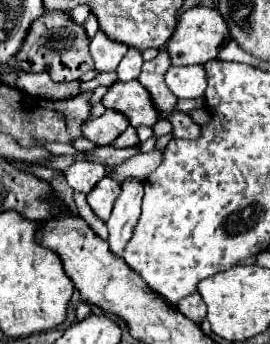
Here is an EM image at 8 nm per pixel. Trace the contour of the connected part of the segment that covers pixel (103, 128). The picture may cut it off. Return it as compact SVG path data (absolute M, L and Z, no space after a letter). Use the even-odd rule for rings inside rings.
M106 111L102 117L84 123L82 137L86 137L92 143L96 143L98 147L104 147L104 145L112 145L116 141L116 137L126 127L128 127L128 121L122 117L122 113Z

